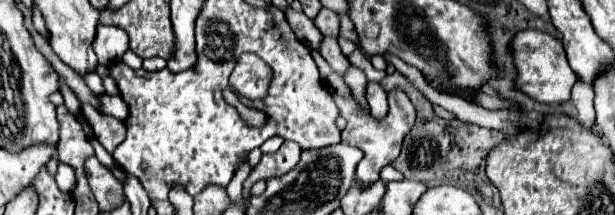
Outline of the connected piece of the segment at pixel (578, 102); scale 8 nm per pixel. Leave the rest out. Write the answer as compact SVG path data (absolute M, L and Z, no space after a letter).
M577 80L571 90L571 102L575 105L582 125L593 127L595 122L594 92L592 87L581 80Z

